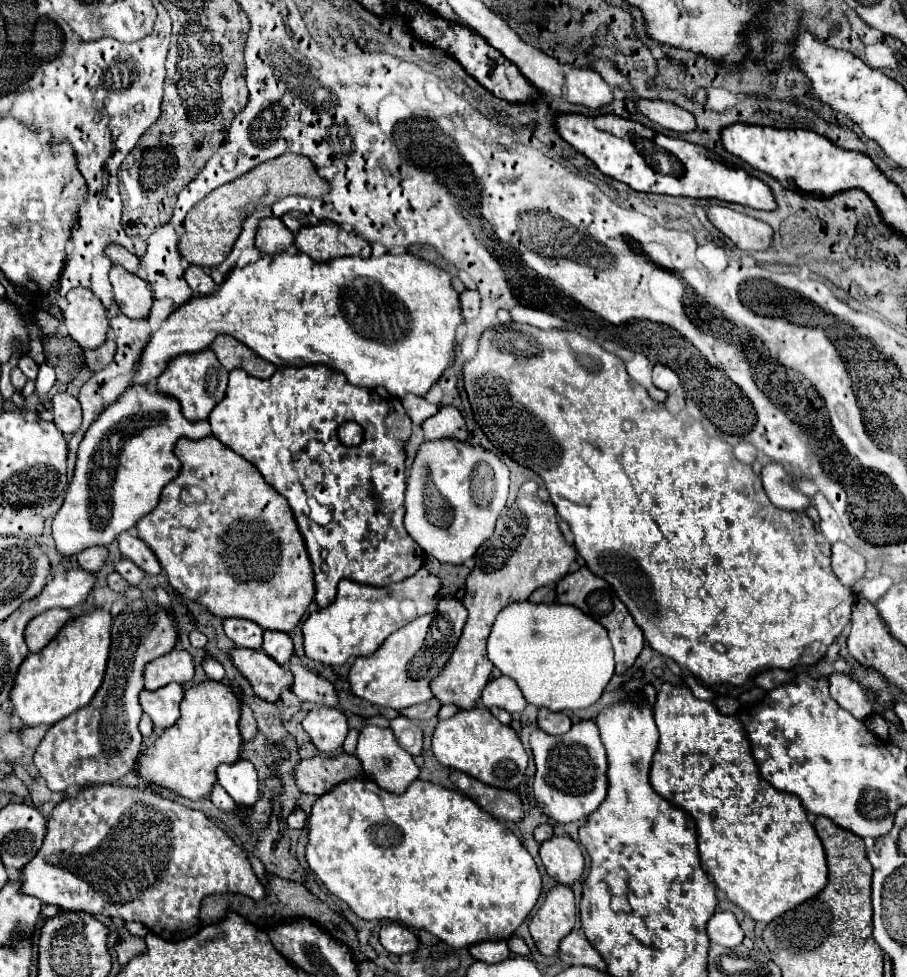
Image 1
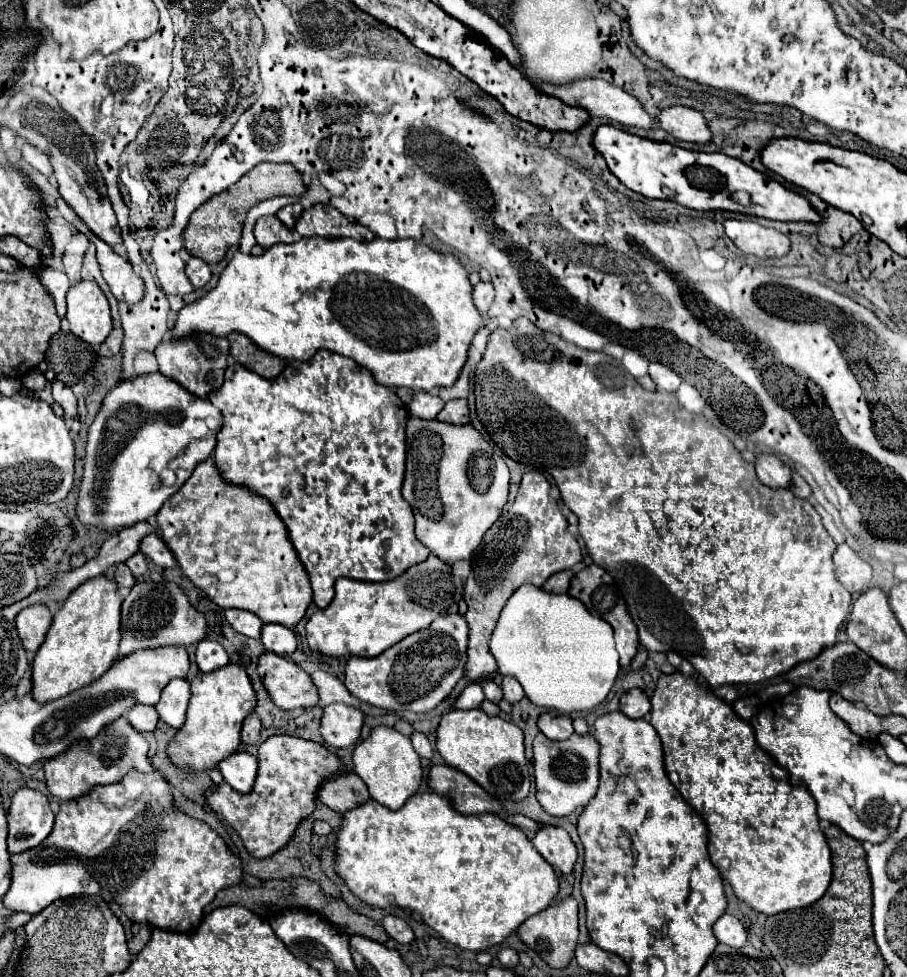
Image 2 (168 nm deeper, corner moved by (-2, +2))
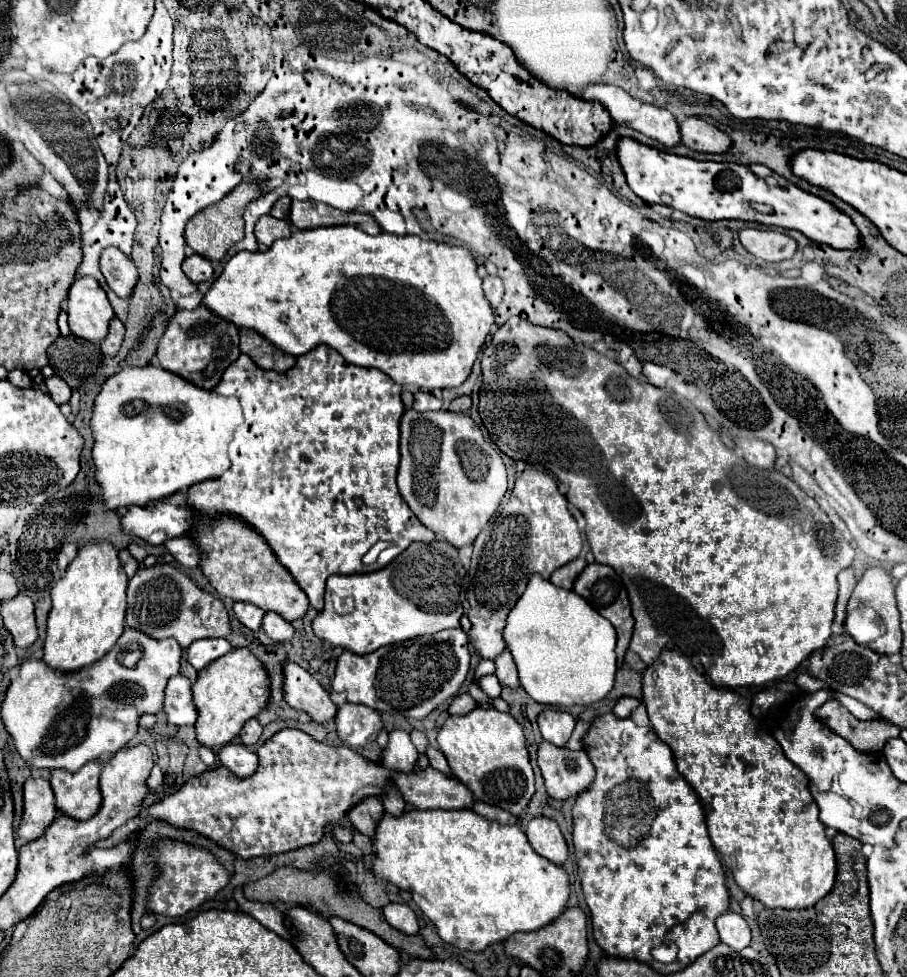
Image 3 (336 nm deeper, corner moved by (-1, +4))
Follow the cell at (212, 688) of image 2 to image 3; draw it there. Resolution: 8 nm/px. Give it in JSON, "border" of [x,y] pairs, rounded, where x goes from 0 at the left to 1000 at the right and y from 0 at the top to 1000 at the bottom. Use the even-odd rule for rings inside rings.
{"border":[[[260,663],[223,684],[212,706],[214,721],[218,725],[218,759],[227,766],[245,766],[265,751],[271,737],[280,735],[295,723],[298,690],[276,663]]]}

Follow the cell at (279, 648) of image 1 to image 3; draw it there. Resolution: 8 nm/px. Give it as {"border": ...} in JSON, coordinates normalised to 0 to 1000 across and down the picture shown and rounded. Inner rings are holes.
{"border":[[[293,626],[293,628],[291,628],[289,643],[291,643],[291,647],[293,647],[300,655],[304,655],[304,657],[315,657],[315,655],[320,655],[322,649],[324,649],[322,639],[315,637],[315,635],[311,635],[311,631],[304,628],[304,626]]]}

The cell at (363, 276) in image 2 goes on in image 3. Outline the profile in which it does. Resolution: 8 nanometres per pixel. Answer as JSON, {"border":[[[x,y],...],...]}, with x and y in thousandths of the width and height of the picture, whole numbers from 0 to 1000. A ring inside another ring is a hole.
{"border":[[[364,231],[364,233],[346,233],[346,235],[329,235],[320,244],[304,246],[293,258],[262,258],[258,260],[251,270],[247,272],[245,280],[236,287],[234,295],[225,303],[225,313],[234,315],[240,323],[256,328],[265,336],[278,336],[287,340],[293,348],[300,348],[304,356],[331,364],[344,358],[351,352],[359,352],[373,358],[386,373],[415,377],[428,383],[437,393],[443,395],[459,395],[463,399],[479,399],[479,397],[501,397],[507,395],[520,381],[525,371],[527,358],[534,354],[536,344],[540,342],[540,334],[545,332],[545,319],[540,309],[531,299],[531,285],[525,280],[525,268],[520,260],[512,252],[494,252],[479,246],[465,246],[463,242],[437,242],[421,237],[417,242],[408,242],[393,231]]]}

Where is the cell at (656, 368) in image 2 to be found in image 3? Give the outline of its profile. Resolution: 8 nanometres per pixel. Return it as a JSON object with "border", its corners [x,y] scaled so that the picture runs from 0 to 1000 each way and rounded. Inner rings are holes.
{"border":[[[712,371],[710,373],[710,379],[708,379],[708,385],[721,393],[723,397],[732,397],[734,395],[734,389],[743,385],[743,381],[734,375],[725,375],[725,373],[719,373],[719,371]]]}

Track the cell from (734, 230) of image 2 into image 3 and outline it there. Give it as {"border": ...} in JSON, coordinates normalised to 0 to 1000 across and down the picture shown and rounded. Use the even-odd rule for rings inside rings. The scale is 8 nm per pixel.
{"border":[[[816,235],[816,248],[827,260],[845,268],[869,266],[878,258],[878,248],[871,242],[853,235]]]}

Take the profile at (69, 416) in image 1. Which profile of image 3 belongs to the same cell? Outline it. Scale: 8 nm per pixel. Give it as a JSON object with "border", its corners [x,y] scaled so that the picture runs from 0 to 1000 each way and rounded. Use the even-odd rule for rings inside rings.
{"border":[[[57,385],[57,387],[51,389],[51,395],[53,395],[53,403],[57,405],[57,409],[60,409],[64,416],[66,416],[66,414],[73,414],[73,411],[77,409],[79,399],[77,399],[77,395],[75,395],[68,387]]]}

